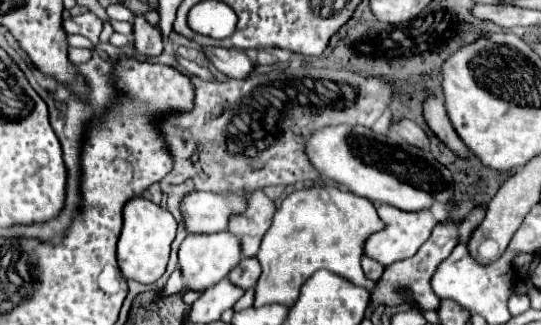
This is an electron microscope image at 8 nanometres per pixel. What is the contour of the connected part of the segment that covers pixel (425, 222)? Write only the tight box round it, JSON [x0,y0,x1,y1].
[364,205,438,267]

